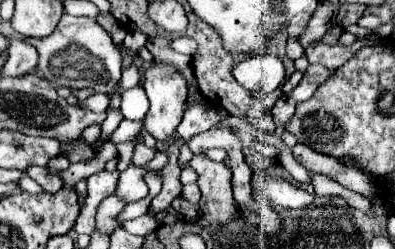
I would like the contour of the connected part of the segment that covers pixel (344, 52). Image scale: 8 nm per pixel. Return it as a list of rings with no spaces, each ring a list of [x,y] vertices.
[[[357,38],[351,46],[327,46],[327,44],[317,44],[317,46],[309,46],[305,50],[305,58],[309,60],[309,64],[323,64],[325,68],[329,70],[335,70],[335,68],[341,68],[347,58],[355,56],[355,52],[363,46],[361,38]]]

